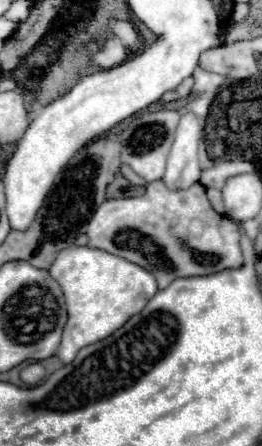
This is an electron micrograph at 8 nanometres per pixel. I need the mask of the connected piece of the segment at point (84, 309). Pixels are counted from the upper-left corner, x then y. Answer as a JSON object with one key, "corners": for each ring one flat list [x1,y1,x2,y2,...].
{"corners":[[89,246,65,248,59,252,49,272,63,288,63,296,67,300,69,320,67,328,63,328,63,338,55,352,63,364,75,360,77,352,83,348,83,342,95,344,119,330,131,316,139,314,157,292,157,282,151,272,129,260]]}

